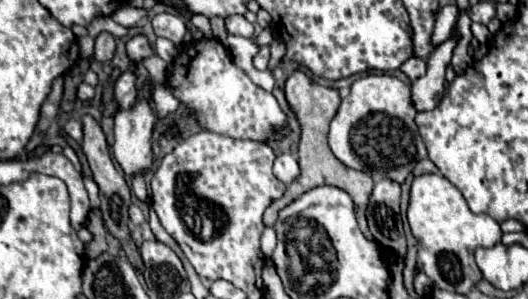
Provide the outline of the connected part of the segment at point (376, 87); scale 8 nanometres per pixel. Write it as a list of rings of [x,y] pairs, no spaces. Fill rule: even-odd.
[[[390,74],[362,76],[350,86],[350,94],[330,122],[330,150],[346,168],[366,172],[374,182],[390,178],[402,184],[414,164],[426,156],[426,146],[414,122],[416,114],[408,84]]]

